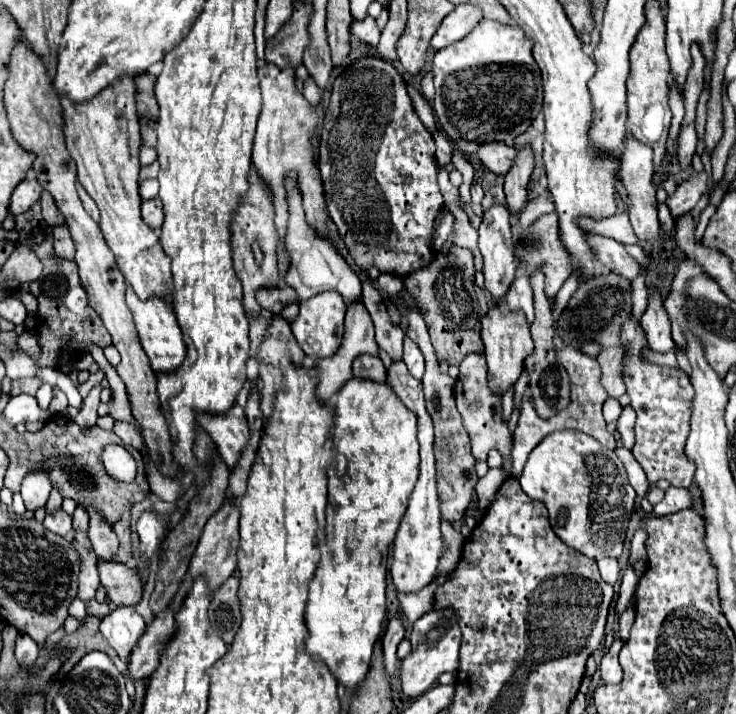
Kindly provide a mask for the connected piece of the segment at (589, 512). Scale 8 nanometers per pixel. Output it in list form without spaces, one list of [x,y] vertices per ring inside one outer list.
[[[576,430],[552,432],[530,452],[526,468],[518,480],[520,480],[522,490],[530,498],[544,502],[544,506],[548,508],[548,514],[550,514],[552,530],[564,544],[568,544],[570,548],[574,548],[576,552],[580,552],[592,560],[604,558],[604,556],[618,558],[622,554],[622,542],[626,536],[626,526],[628,526],[628,520],[632,514],[636,492],[630,486],[626,470],[624,470],[620,458],[614,454],[614,450],[604,448],[598,440],[594,440],[592,436],[588,436],[584,432],[576,432]]]

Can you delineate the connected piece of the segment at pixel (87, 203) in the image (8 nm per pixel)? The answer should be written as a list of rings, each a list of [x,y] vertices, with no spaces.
[[[78,182],[76,184],[76,188],[78,188],[78,194],[80,194],[80,200],[82,200],[82,204],[84,204],[84,210],[96,220],[96,222],[100,222],[100,212],[98,212],[98,206],[96,206],[96,202],[88,196],[88,192],[82,188],[82,184]]]

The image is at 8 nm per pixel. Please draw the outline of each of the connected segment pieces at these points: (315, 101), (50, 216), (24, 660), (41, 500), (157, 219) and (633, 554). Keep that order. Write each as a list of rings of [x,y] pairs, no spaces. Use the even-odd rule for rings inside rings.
[[[308,78],[308,80],[304,82],[304,90],[302,90],[302,94],[304,94],[304,98],[310,102],[310,106],[318,106],[320,100],[322,100],[324,90],[318,88],[318,84],[314,82],[314,78]]]
[[[46,190],[42,192],[40,204],[42,204],[42,216],[44,216],[44,220],[46,220],[50,226],[56,226],[56,224],[62,224],[62,222],[64,222],[62,212],[58,210],[58,206],[56,206],[54,198],[52,198]]]
[[[18,634],[18,640],[16,640],[16,660],[20,666],[24,668],[30,668],[34,666],[38,658],[38,644],[26,636],[26,634]]]
[[[34,468],[30,474],[26,474],[26,478],[22,480],[22,498],[24,498],[24,504],[30,512],[34,512],[36,508],[44,506],[48,502],[48,496],[50,496],[50,490],[52,490],[52,484],[50,484],[50,478],[40,470],[40,468]]]
[[[154,198],[154,200],[142,200],[142,218],[144,222],[158,230],[164,222],[164,212],[162,212],[162,202],[160,198]]]
[[[636,530],[634,538],[632,538],[632,548],[630,548],[630,558],[628,558],[628,566],[634,568],[636,562],[644,562],[646,560],[646,550],[644,550],[644,542],[646,542],[646,532],[644,530]]]

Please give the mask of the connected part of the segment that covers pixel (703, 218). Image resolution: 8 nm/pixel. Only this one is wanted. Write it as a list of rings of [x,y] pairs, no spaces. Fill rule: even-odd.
[[[708,204],[708,208],[700,214],[700,222],[698,222],[698,226],[696,226],[696,232],[694,232],[694,240],[702,240],[702,236],[704,236],[704,230],[706,230],[706,226],[708,226],[708,220],[710,220],[710,216],[716,212],[716,206],[712,206],[712,204]]]

